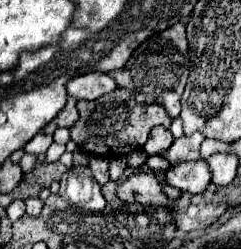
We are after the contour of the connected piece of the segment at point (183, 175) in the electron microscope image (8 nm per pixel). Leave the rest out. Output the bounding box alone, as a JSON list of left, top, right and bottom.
[165,159,211,195]

